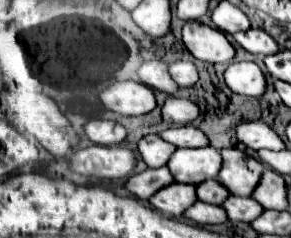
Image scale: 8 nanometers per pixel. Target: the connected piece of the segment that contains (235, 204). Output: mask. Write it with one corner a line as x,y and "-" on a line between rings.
229,196
223,208
227,210
229,220
241,220
241,222
253,222
263,212
263,206
255,198
241,198
241,196

